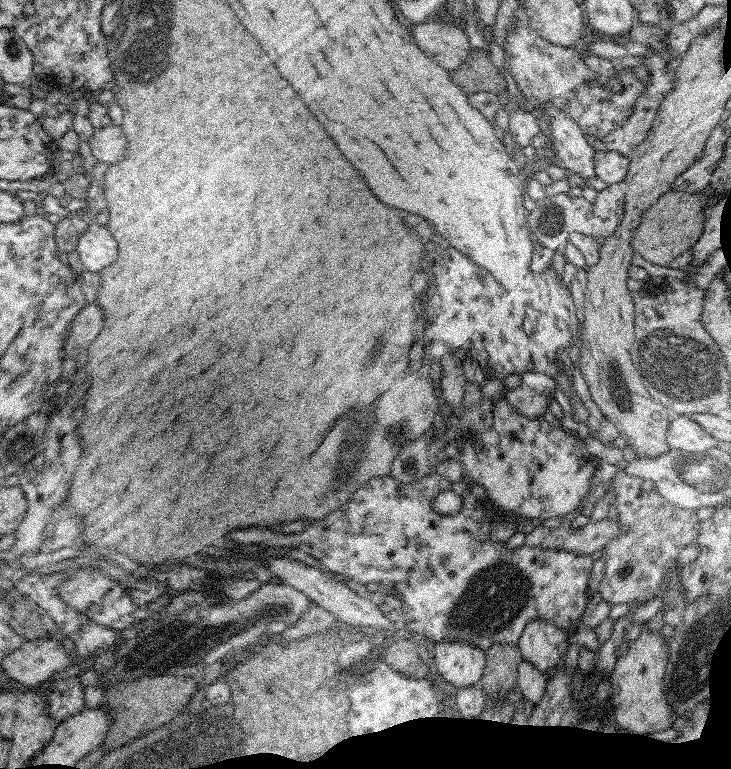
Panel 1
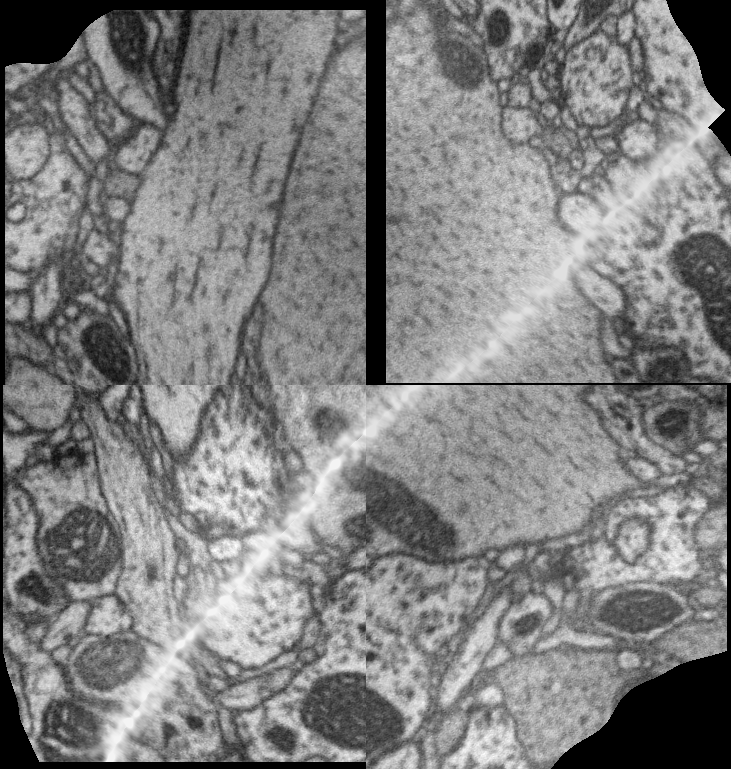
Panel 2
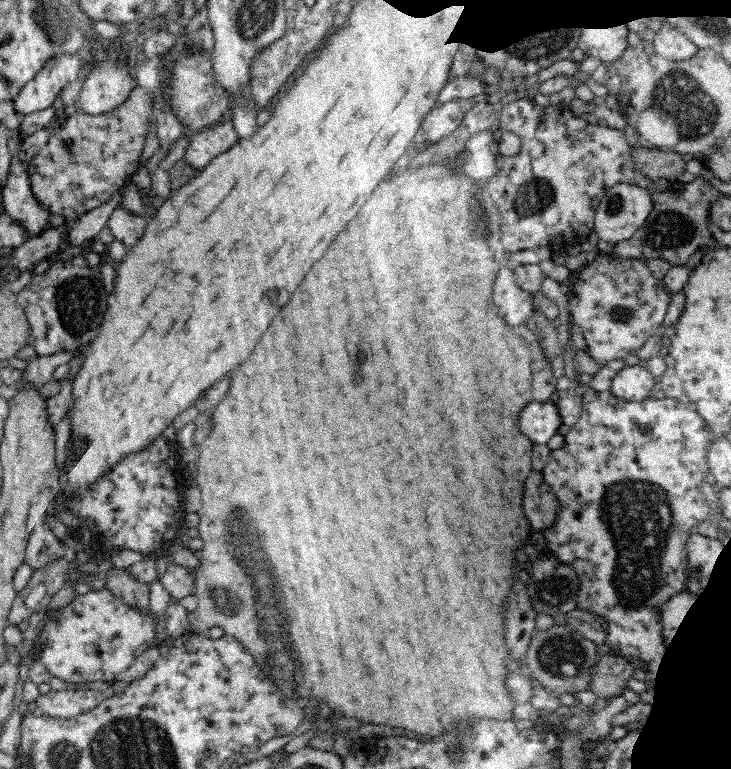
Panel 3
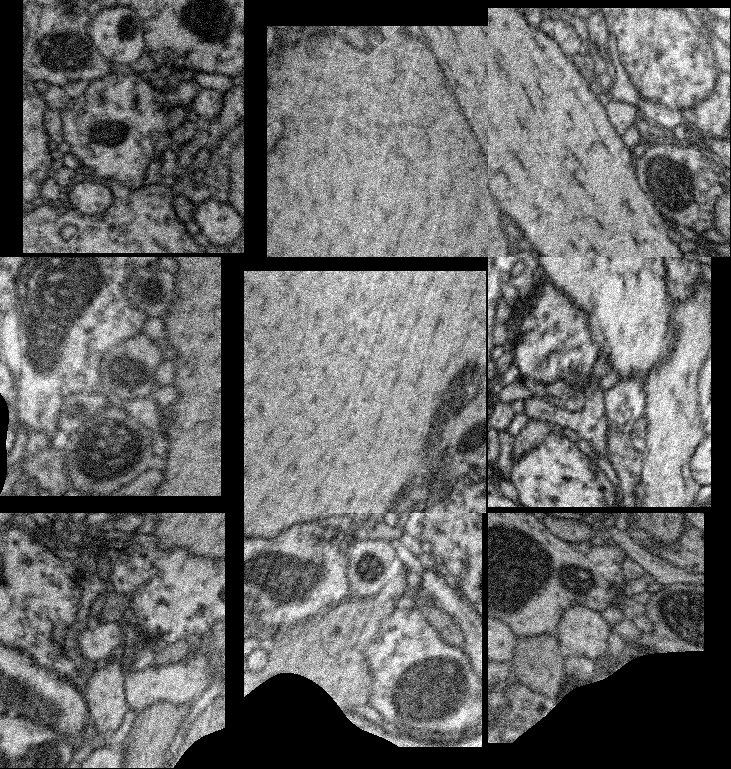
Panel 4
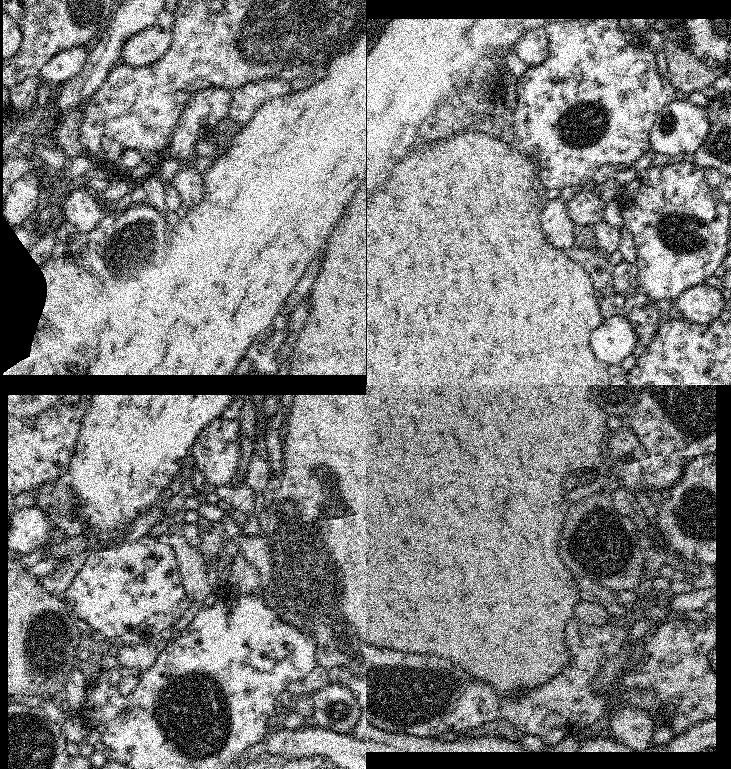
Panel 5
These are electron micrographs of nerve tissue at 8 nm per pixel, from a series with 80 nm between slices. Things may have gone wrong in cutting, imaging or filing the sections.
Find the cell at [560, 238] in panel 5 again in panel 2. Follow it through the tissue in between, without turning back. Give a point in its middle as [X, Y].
[520, 125]

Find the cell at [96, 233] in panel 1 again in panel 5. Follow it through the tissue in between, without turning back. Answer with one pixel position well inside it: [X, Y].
[613, 341]

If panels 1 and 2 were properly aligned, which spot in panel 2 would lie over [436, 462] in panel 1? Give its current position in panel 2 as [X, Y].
[342, 567]

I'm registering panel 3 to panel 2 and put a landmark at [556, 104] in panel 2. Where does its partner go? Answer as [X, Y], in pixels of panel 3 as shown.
[562, 303]

